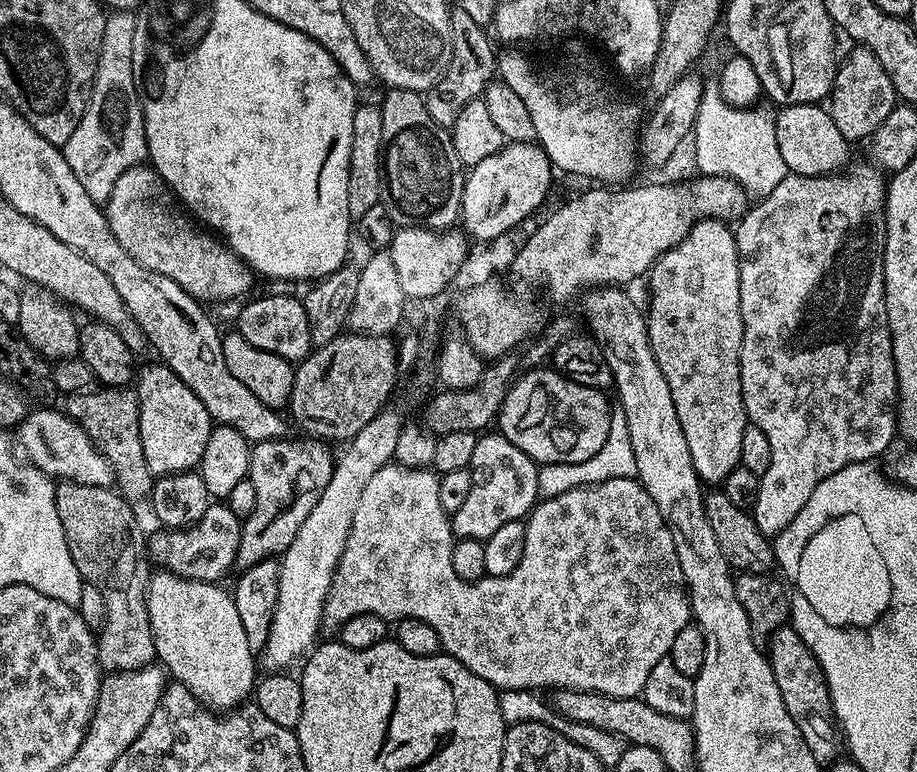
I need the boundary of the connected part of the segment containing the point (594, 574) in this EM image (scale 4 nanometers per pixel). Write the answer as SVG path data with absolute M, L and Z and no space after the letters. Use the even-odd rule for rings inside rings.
M395 462L382 466L382 470L378 470L378 474L370 478L370 482L366 482L366 490L362 490L358 510L354 510L350 534L346 538L342 558L338 562L328 597L324 602L323 623L339 626L358 614L378 614L389 622L409 618L421 620L438 634L440 647L447 655L462 662L466 670L478 674L478 678L490 682L493 688L500 692L573 688L614 698L639 697L646 686L646 678L650 678L650 670L654 670L658 662L666 659L678 630L682 630L682 626L690 622L690 593L684 583L682 566L678 562L678 550L674 550L672 532L662 518L654 498L650 498L650 494L641 486L640 481L630 476L610 478L601 484L583 484L580 488L541 499L526 517L526 538L518 566L514 566L514 570L510 570L508 576L485 574L480 580L463 580L458 578L458 574L454 574L452 522L449 513L442 510L442 501L438 498L439 485L440 476L435 471Z

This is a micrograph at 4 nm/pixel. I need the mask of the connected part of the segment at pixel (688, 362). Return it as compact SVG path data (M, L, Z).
M699 220L682 242L656 259L647 273L647 280L652 291L648 308L646 304L650 346L662 374L666 374L666 382L674 398L674 410L678 410L678 422L682 426L682 434L686 434L686 446L690 446L694 470L705 485L723 485L730 470L740 467L742 434L750 426L742 402L740 381L740 347L744 341L744 327L740 305L740 259L733 229L723 220Z

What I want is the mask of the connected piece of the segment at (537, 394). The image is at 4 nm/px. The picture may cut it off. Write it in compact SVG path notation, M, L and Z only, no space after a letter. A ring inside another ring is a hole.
M536 366L519 377L509 388L506 398L500 407L498 417L499 435L506 437L518 450L525 452L537 465L545 464L581 464L598 450L602 450L602 442L606 442L606 434L610 434L610 418L612 408L603 391L590 386L582 386L578 382L568 380L565 376L548 366Z

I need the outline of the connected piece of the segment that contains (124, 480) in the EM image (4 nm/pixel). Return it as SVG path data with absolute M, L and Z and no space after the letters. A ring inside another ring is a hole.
M97 387L73 395L66 405L72 419L86 430L86 434L96 444L96 449L110 462L114 484L125 497L147 497L151 493L154 477L146 466L146 454L142 454L140 437L140 403L131 387ZM97 391L97 392L96 392Z

